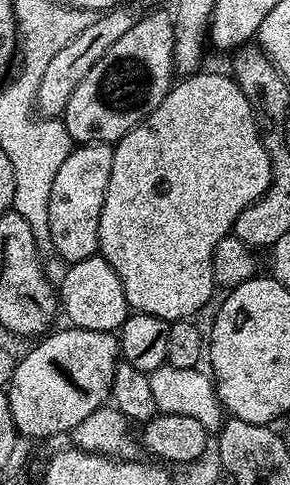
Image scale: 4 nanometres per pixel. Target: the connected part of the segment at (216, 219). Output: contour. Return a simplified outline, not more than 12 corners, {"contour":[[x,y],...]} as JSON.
{"contour":[[193,72],[112,146],[99,257],[169,324],[272,183],[258,115]]}

